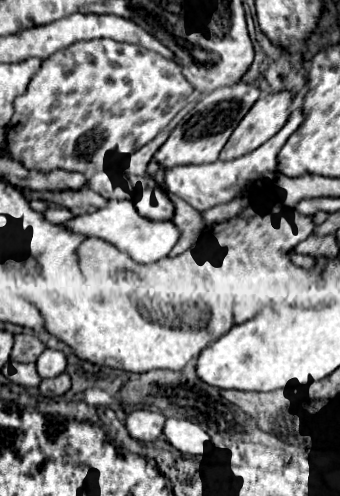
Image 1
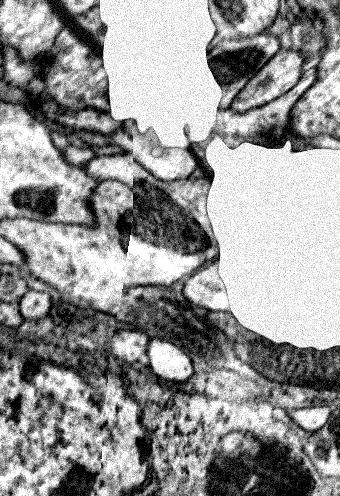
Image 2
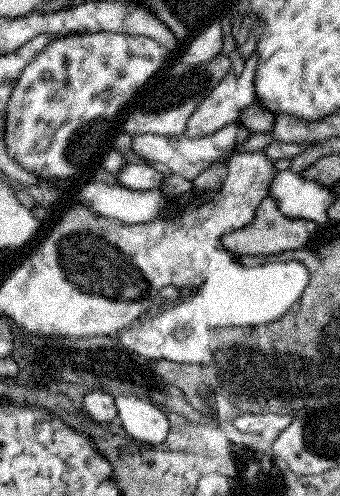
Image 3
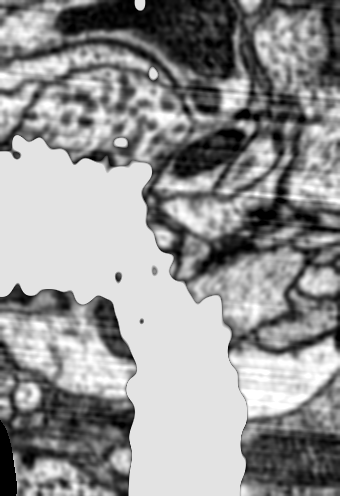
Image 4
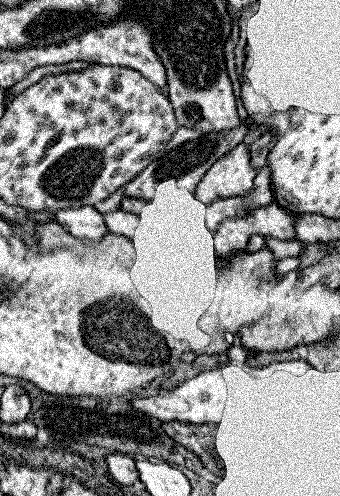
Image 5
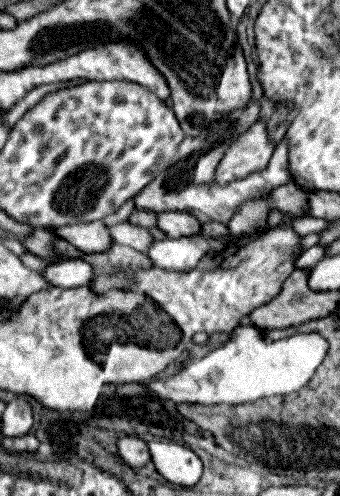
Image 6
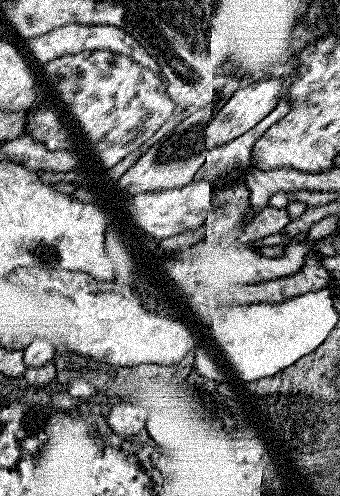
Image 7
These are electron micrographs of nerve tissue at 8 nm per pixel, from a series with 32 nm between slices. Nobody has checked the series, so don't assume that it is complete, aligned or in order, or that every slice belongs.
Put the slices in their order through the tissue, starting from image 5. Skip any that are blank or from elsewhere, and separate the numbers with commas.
5, 6, 3, 4, 2, 1, 7

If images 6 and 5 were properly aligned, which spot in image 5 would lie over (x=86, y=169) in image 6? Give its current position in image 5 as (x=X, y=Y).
(x=78, y=154)

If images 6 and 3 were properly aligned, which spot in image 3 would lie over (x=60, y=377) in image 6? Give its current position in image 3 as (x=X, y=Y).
(x=35, y=299)

